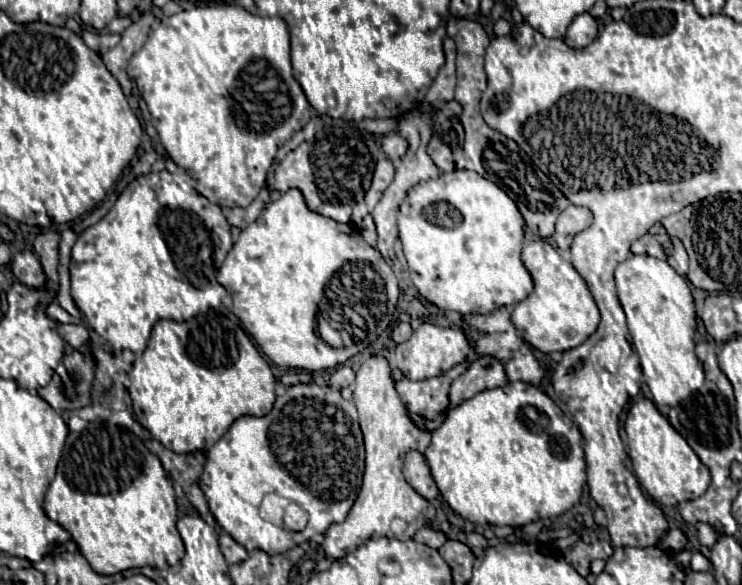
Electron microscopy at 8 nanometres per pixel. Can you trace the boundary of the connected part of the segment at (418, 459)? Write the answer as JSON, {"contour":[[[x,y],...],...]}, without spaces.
{"contour":[[[410,450],[406,454],[406,460],[404,460],[404,468],[402,468],[404,476],[406,476],[406,482],[420,494],[424,496],[426,500],[434,500],[438,496],[438,486],[430,474],[430,468],[426,464],[426,458],[416,452],[416,450]]]}

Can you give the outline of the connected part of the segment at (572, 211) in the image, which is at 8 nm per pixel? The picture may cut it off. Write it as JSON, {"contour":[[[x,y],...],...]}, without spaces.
{"contour":[[[568,206],[556,220],[556,232],[554,232],[554,240],[558,244],[560,250],[568,250],[570,246],[570,238],[576,236],[578,232],[582,232],[584,228],[588,228],[592,224],[592,214],[588,208],[580,208],[580,206]]]}

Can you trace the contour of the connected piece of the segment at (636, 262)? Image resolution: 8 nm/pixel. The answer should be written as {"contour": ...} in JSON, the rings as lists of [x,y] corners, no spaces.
{"contour":[[[632,254],[616,268],[616,288],[654,402],[658,406],[674,406],[692,396],[704,384],[705,374],[694,354],[697,315],[686,280],[664,260]]]}

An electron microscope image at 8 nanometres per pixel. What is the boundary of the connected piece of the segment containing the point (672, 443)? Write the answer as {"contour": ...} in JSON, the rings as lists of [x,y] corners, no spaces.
{"contour":[[[638,398],[624,422],[628,456],[632,460],[636,478],[640,486],[660,504],[676,506],[684,500],[694,500],[702,496],[710,484],[708,468],[698,460],[688,442],[670,426],[670,422],[656,410],[654,402],[648,398]]]}

